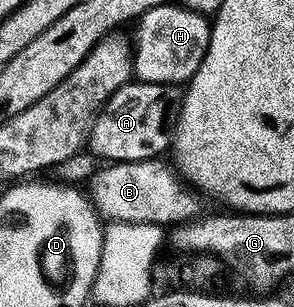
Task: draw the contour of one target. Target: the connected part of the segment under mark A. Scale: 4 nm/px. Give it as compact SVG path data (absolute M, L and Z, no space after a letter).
M124 84L96 113L96 118L88 129L86 148L94 155L101 156L101 161L104 162L154 160L163 157L172 142L170 117L181 99L181 93L167 84Z

